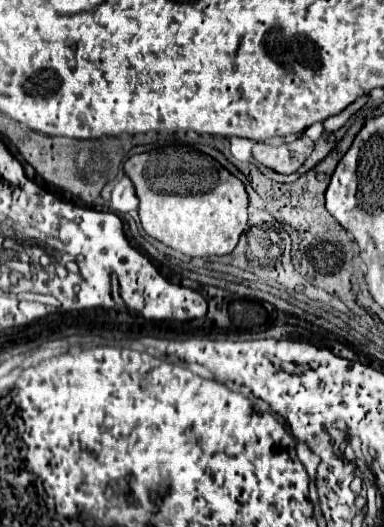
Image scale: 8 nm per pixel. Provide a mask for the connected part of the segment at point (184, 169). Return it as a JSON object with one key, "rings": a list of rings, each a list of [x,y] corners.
{"rings":[[[176,146],[130,156],[124,162],[124,172],[134,182],[136,196],[140,198],[140,222],[148,236],[188,256],[222,256],[236,248],[238,238],[248,222],[248,194],[244,184],[220,162],[190,146]]]}

